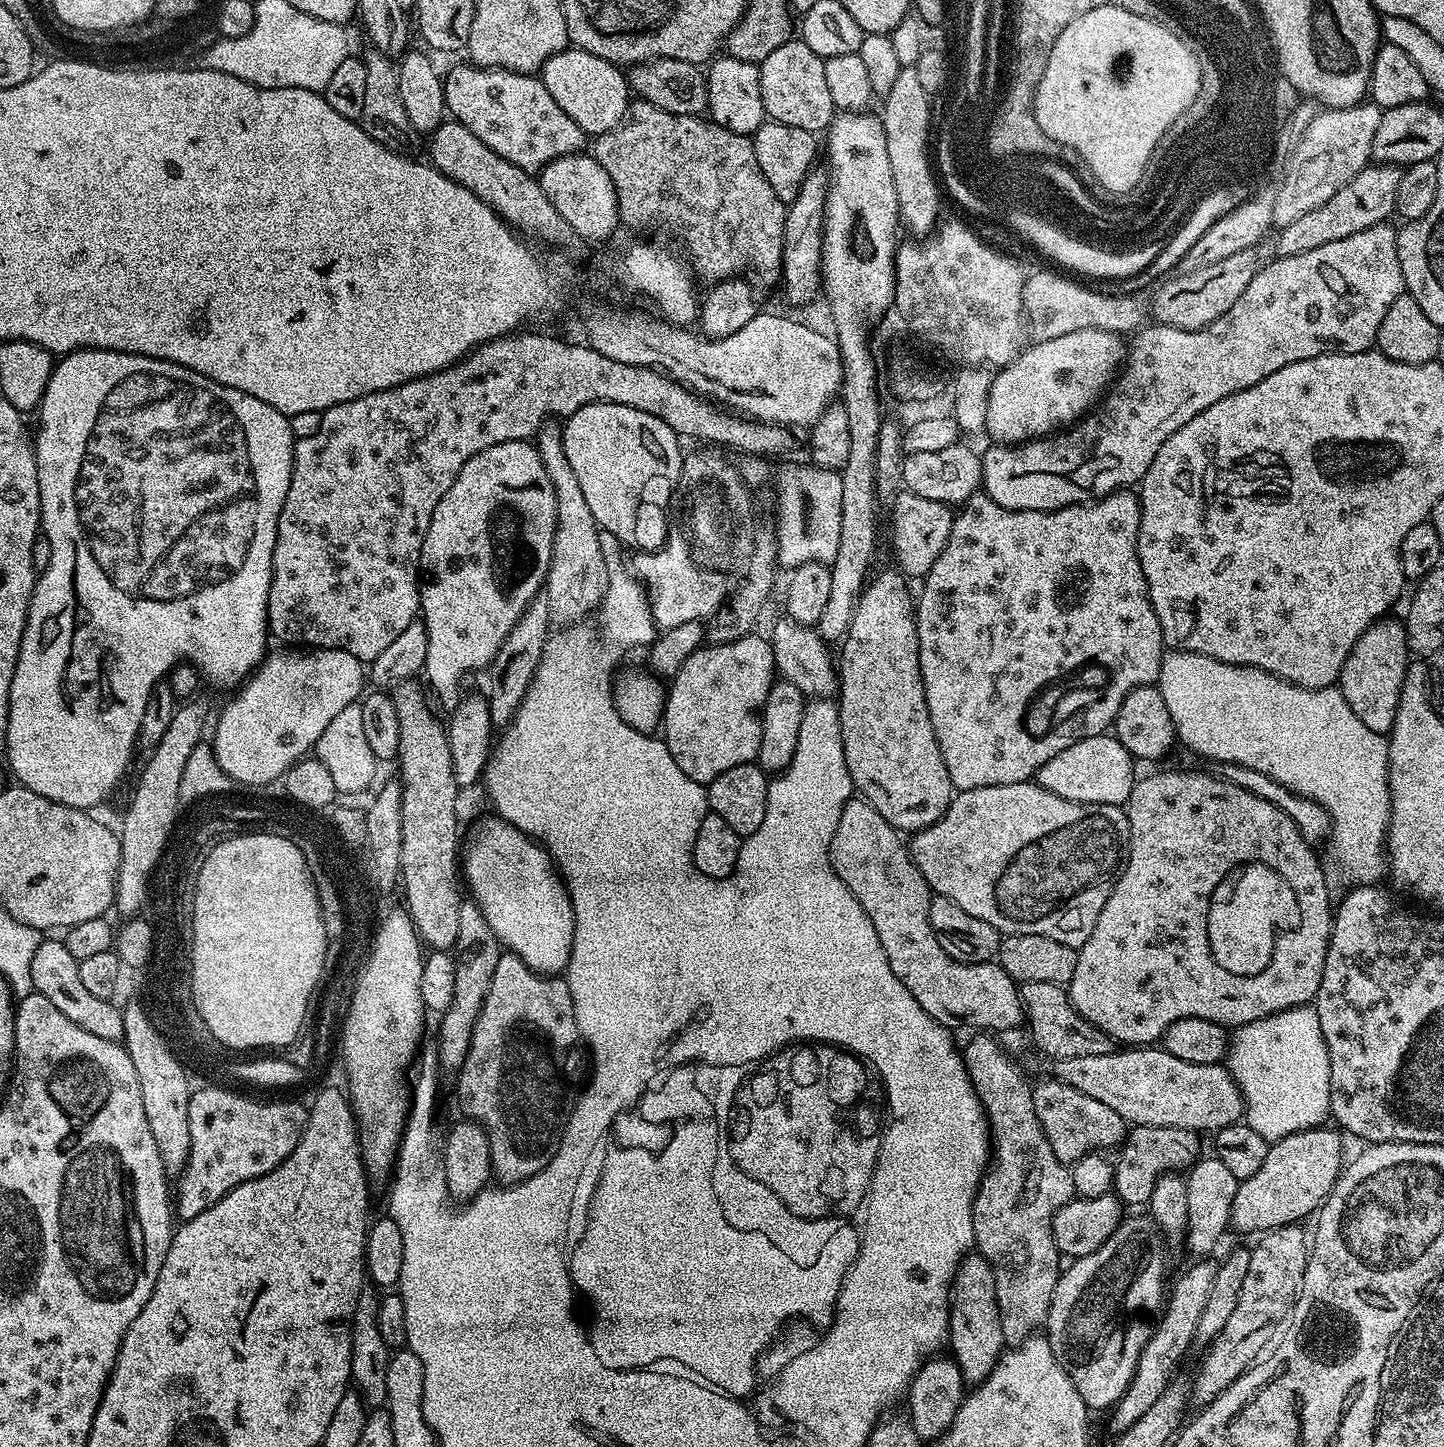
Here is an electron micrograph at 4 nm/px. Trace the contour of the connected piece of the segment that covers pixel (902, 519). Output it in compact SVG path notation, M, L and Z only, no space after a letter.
M907 490L896 493L892 504L892 548L896 551L896 560L909 577L927 576L930 566L942 554L950 538L954 512L949 505L936 502L934 498L922 498Z

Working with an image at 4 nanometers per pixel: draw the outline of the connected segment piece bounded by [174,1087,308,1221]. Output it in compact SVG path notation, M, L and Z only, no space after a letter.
M199 1088L189 1098L188 1165L174 1184L174 1212L181 1221L202 1214L234 1186L270 1174L274 1166L290 1158L308 1121L308 1108L292 1100L259 1104L228 1088Z

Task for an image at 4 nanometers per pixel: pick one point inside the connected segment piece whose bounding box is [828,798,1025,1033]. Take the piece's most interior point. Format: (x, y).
(866, 852)

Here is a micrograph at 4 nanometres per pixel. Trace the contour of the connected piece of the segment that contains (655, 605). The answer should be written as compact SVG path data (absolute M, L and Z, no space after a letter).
M705 449L687 453L684 457L674 492L678 506L676 508L675 505L675 512L669 521L663 547L655 552L633 555L631 567L648 593L652 619L660 630L682 626L691 620L709 620L723 611L732 612L732 603L740 600L740 592L748 592L748 576L752 576L752 560L756 560L756 540L760 540L760 536L776 540L775 525L770 522L764 504L765 489L749 488L741 471L718 453L721 451Z

